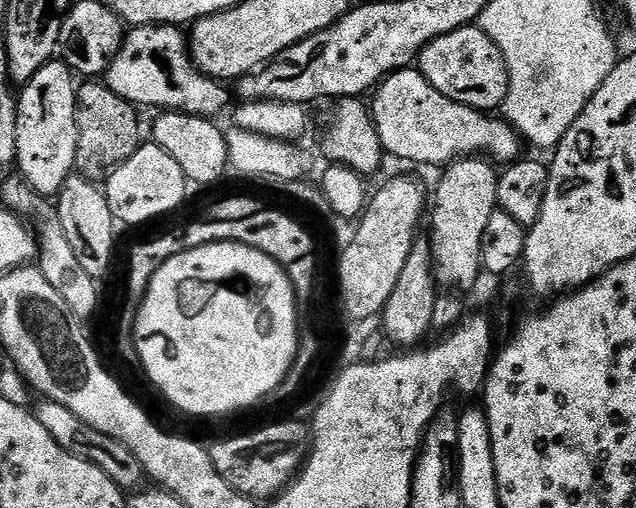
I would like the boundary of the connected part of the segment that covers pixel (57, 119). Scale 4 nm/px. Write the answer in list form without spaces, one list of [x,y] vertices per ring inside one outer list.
[[[47,62],[29,82],[23,83],[16,103],[16,160],[19,173],[37,195],[59,195],[62,184],[76,164],[76,88],[73,71],[67,62]]]

